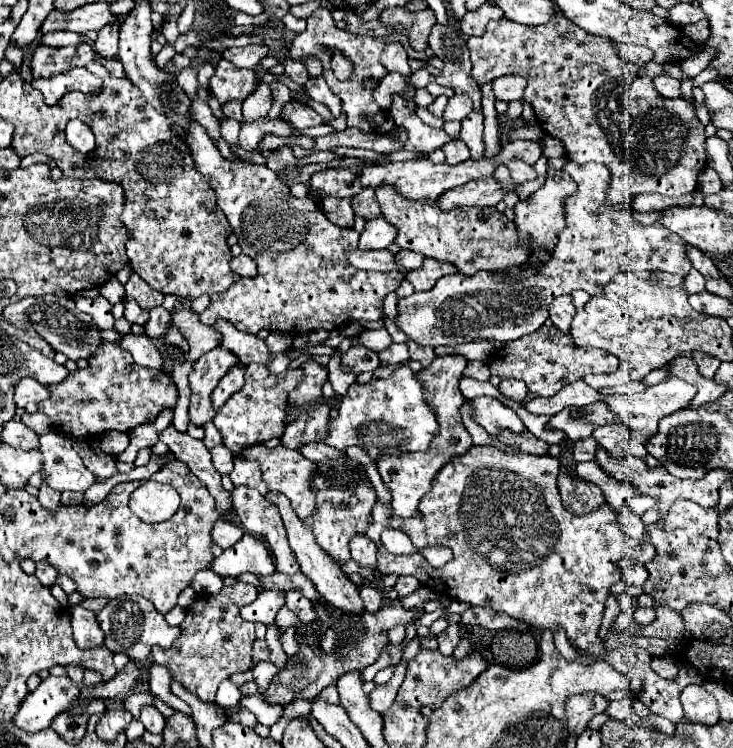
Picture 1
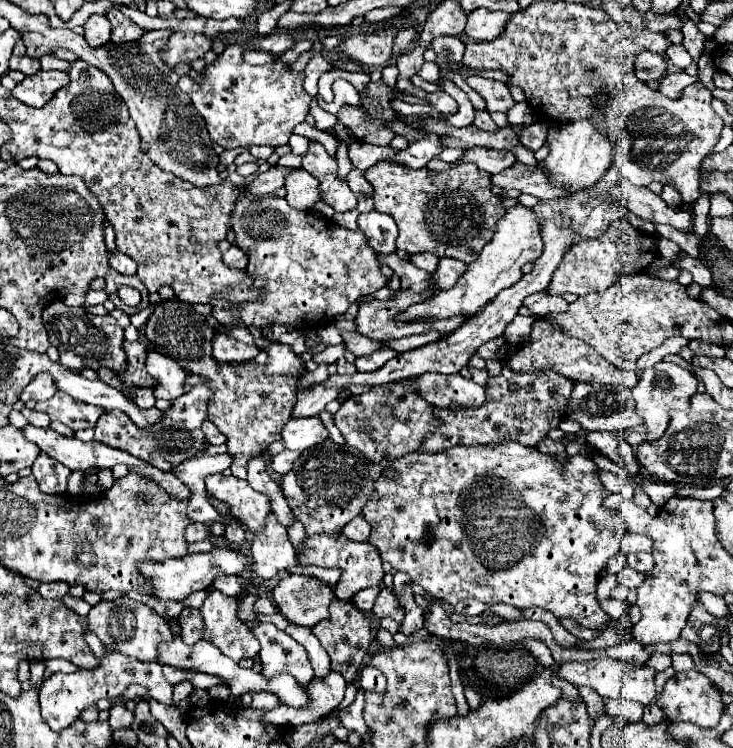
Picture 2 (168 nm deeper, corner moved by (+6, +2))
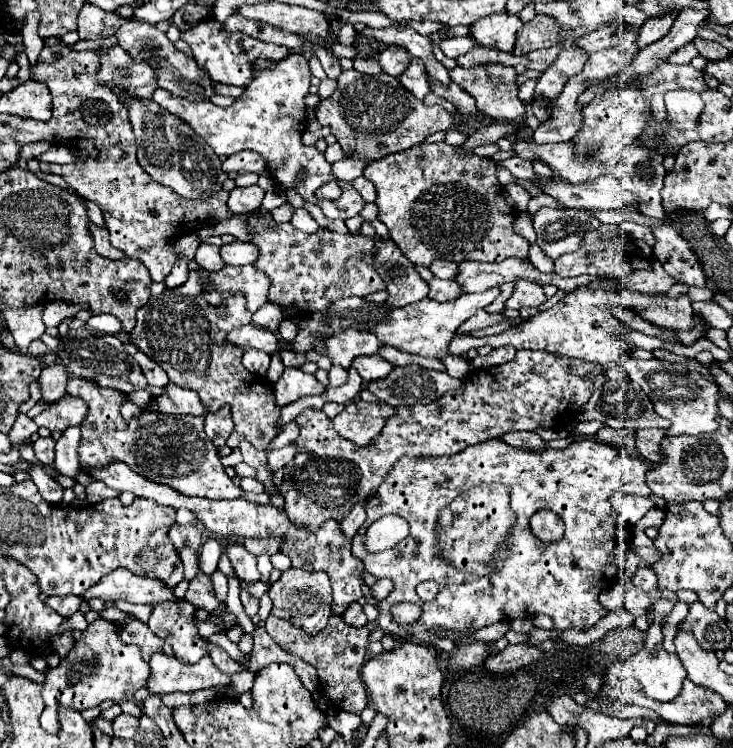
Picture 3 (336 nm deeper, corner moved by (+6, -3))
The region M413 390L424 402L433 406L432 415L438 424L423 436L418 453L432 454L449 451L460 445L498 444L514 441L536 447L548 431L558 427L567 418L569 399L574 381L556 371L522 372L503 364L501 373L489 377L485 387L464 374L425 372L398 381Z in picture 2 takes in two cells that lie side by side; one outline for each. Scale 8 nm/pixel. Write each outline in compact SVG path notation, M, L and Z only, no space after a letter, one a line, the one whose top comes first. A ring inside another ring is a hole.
M503 364L501 373L489 377L485 385L485 403L477 407L441 408L433 406L432 415L438 424L423 436L418 453L432 454L449 451L460 445L498 444L514 441L536 447L548 431L567 418L569 399L574 381L556 371L522 372Z
M425 372L398 384L413 390L424 402L441 408L477 407L486 400L484 387L460 373Z

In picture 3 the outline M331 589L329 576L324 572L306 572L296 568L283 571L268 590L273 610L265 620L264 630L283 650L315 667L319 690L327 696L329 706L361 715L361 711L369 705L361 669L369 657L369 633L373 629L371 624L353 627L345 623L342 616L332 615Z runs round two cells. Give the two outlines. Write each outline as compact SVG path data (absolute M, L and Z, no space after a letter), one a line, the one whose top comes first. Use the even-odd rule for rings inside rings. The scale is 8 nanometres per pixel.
M296 568L287 569L282 572L277 582L269 587L269 598L273 602L273 616L289 621L296 628L307 633L318 633L325 628L331 617L331 582L329 576L324 572L306 572Z
M271 614L265 620L264 630L283 650L299 656L315 667L320 682L319 690L324 693L324 696L327 696L329 706L361 715L361 711L369 705L368 690L362 680L361 669L369 657L369 633L373 630L371 624L353 627L345 623L342 616L331 615L325 628L314 634L296 628L289 621Z

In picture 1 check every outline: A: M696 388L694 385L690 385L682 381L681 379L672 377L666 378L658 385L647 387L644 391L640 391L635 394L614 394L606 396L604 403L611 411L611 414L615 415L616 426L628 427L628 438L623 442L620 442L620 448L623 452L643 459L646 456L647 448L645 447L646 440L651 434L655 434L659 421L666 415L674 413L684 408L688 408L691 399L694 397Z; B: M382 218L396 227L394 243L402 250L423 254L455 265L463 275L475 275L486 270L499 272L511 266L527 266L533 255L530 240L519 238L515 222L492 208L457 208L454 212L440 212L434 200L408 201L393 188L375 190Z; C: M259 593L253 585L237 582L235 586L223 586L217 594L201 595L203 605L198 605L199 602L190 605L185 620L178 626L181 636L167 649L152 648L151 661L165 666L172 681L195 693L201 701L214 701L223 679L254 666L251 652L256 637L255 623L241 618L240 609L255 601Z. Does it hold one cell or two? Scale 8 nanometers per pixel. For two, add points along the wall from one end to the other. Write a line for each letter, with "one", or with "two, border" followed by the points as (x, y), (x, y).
A: one
B: one
C: one

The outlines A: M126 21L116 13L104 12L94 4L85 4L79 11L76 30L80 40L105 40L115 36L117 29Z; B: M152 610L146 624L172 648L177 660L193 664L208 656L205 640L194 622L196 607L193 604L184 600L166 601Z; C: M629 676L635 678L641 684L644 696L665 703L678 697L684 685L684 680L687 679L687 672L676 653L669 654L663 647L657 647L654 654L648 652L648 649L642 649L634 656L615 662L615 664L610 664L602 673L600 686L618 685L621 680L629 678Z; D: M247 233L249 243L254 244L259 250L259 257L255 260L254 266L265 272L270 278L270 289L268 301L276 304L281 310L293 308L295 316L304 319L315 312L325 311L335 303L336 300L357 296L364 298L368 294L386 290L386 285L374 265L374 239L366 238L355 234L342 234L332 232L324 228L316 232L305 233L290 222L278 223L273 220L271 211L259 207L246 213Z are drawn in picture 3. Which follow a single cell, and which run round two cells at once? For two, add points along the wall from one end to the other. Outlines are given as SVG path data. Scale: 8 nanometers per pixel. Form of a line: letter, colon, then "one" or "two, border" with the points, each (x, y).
A: one
B: one
C: one
D: one

